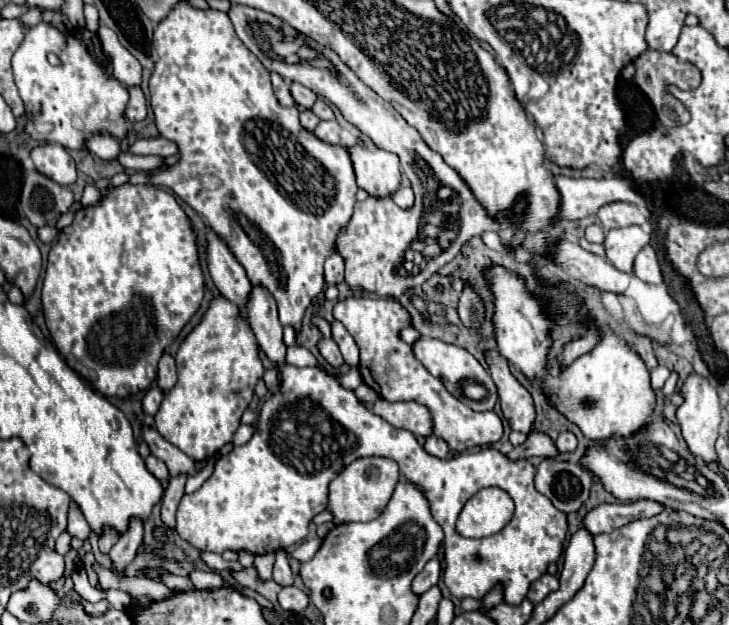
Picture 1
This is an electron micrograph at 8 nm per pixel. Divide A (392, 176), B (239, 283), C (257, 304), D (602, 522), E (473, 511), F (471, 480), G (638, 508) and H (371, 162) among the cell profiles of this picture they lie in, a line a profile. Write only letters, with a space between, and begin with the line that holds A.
A H
B
C
D G
E
F

